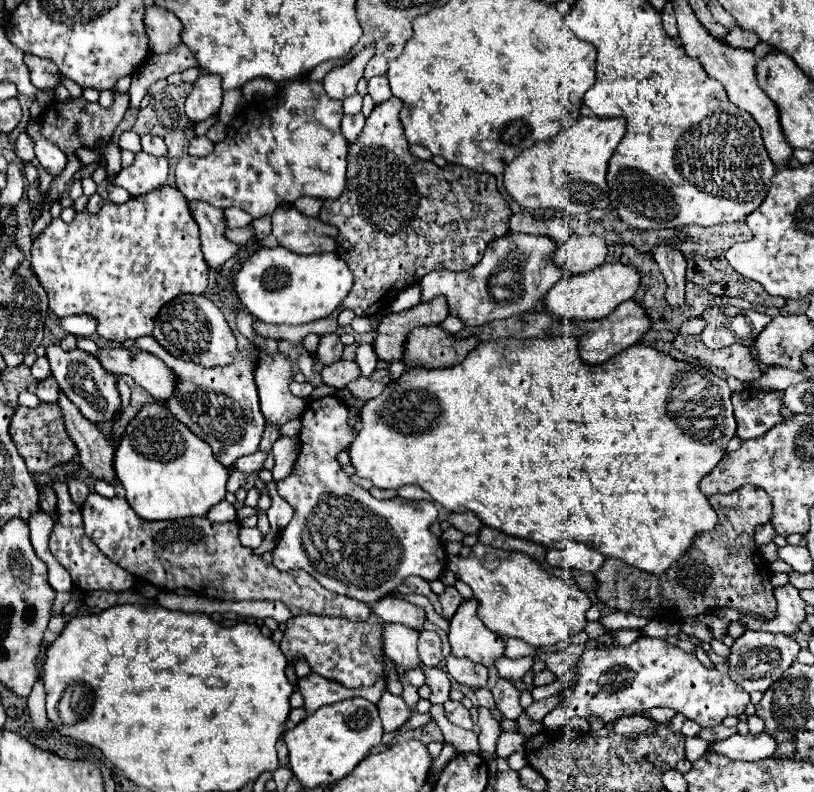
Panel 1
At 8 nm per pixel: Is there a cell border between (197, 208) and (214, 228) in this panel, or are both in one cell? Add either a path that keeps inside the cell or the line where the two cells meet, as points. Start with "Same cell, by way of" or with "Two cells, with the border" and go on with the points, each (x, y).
Same cell, by way of (210, 228)

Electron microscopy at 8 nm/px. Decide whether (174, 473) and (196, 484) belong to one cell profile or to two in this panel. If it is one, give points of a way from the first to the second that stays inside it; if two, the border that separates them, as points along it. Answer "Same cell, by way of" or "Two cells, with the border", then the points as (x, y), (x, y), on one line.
Same cell, by way of (184, 485)

